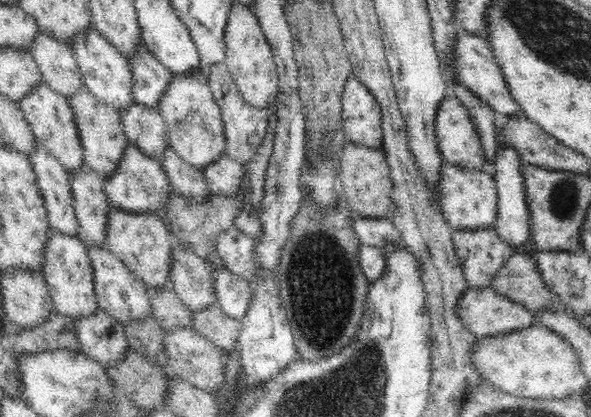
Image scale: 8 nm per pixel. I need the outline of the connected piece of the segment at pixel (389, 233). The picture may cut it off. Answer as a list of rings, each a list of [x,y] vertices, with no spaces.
[[[358,214],[352,222],[352,229],[356,231],[361,244],[374,246],[376,248],[384,248],[384,244],[397,242],[396,246],[402,246],[402,235],[394,226],[390,219],[378,219],[362,217]]]

